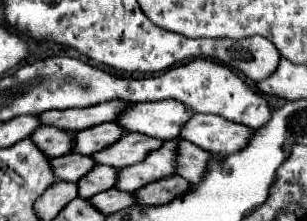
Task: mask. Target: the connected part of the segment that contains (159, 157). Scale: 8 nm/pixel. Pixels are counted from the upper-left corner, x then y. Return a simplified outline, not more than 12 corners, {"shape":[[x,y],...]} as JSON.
{"shape":[[178,141],[120,169],[116,187],[138,191],[176,175]]}

